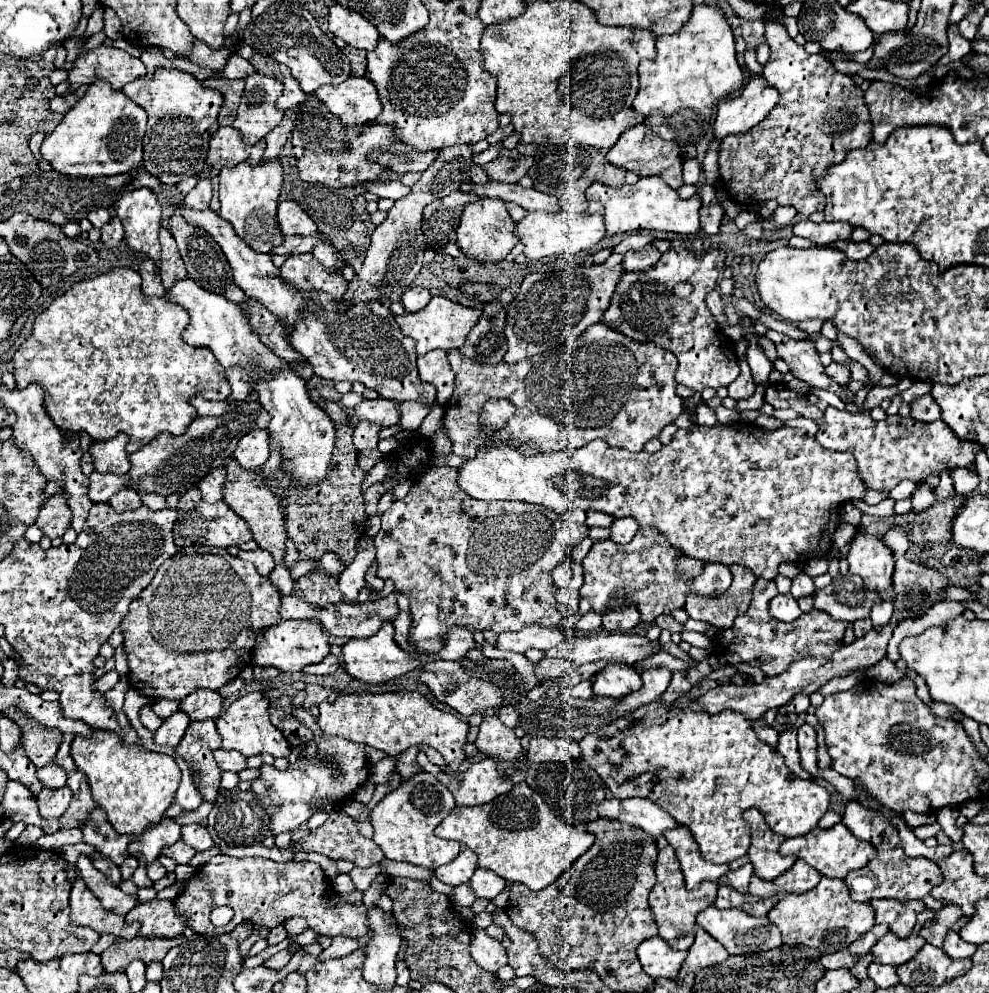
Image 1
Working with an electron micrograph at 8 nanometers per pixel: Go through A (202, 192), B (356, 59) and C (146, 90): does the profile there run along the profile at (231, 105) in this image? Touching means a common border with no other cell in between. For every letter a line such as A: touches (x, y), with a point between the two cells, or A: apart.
A: apart
B: apart
C: touches (222, 99)

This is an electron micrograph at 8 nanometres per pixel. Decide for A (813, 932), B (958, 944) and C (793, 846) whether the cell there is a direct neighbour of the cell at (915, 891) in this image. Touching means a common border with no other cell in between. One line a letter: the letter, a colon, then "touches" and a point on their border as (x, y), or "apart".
A: touches (850, 896)
B: apart
C: touches (863, 840)

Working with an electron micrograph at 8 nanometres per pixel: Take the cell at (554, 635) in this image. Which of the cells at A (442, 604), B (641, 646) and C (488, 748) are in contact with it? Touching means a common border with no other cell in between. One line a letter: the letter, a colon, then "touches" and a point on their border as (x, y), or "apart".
A: touches (529, 624)
B: touches (555, 646)
C: apart

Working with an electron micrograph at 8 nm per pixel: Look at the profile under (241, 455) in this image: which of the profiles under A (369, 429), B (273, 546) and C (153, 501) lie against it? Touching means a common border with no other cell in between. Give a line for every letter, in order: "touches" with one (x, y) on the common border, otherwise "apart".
A: apart
B: touches (242, 467)
C: apart

